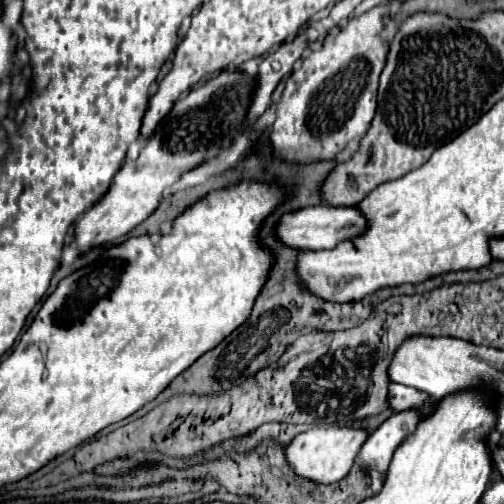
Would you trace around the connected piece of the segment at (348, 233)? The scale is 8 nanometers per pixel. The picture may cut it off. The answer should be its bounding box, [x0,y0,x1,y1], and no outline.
[276,205,368,251]

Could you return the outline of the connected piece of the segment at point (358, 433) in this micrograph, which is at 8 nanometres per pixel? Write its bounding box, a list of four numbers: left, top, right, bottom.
[286,425,370,483]

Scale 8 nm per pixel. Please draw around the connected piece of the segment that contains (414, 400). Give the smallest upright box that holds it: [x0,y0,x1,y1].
[388,383,434,417]

